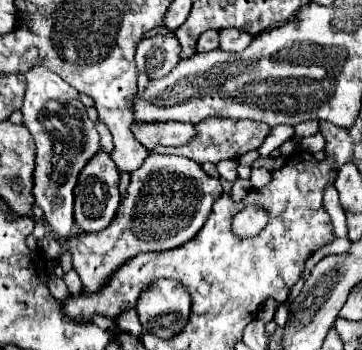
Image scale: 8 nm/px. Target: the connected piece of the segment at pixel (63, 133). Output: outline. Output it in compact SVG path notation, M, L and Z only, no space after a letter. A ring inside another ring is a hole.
M34 66L26 74L26 94L20 112L24 114L24 126L30 130L36 142L36 170L32 196L36 206L44 210L50 232L66 240L74 226L74 186L80 170L100 150L100 138L96 124L88 118L84 104L78 100L78 92L46 66Z

